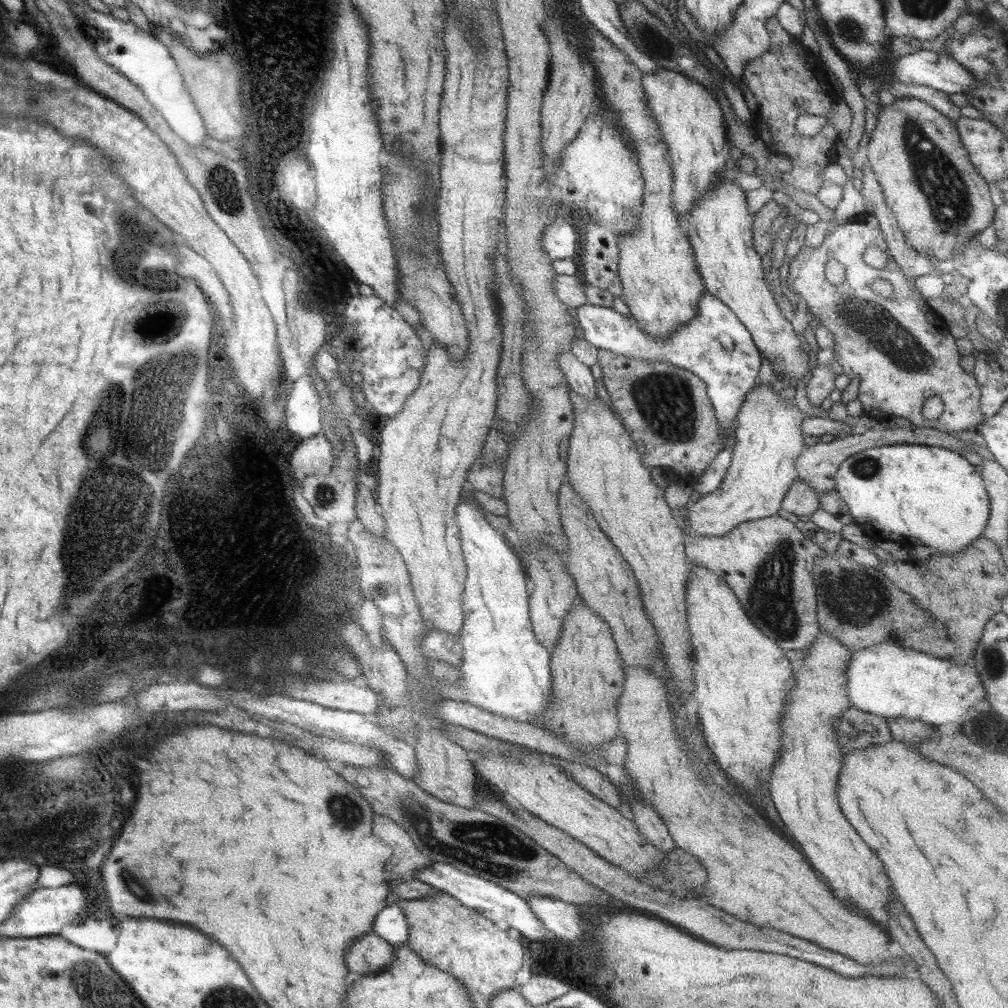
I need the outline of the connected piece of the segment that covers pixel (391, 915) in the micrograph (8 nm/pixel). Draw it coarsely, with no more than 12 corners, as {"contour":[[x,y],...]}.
{"contour":[[397,902],[376,915],[372,932],[407,944],[408,921]]}

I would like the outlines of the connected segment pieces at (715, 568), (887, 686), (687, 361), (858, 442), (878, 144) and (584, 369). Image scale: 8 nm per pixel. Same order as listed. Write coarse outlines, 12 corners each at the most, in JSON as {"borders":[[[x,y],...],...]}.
{"borders":[[[774,515],[687,534],[785,651],[821,633],[812,569],[828,552]],[[880,642],[851,651],[852,707],[940,726],[984,716],[974,665]],[[708,289],[665,339],[632,315],[584,303],[584,339],[699,376],[731,440],[763,356]],[[936,428],[859,430],[805,447],[797,478],[818,494],[835,488],[835,472],[870,447],[916,442],[963,454],[972,445]],[[881,109],[868,162],[907,244],[951,260],[994,222],[955,122]],[[562,352],[557,364],[569,386],[580,396],[596,397],[589,366],[572,352]]]}

